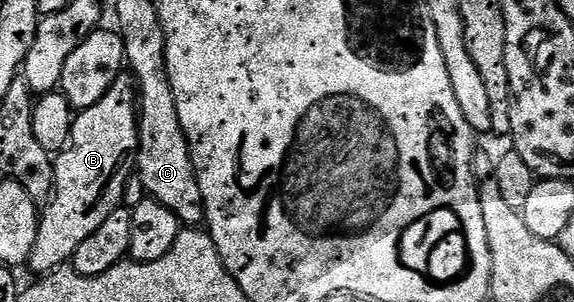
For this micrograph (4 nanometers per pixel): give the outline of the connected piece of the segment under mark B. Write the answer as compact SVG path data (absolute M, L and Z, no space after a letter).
M120 74L113 82L113 86L109 86L109 90L105 94L105 98L101 98L101 102L97 102L93 106L82 109L72 119L71 122L71 139L67 141L66 148L54 157L55 162L55 191L51 194L51 201L42 209L39 217L39 229L37 230L37 242L33 242L33 254L29 261L29 268L39 272L35 274L46 274L56 271L68 263L74 257L77 246L81 246L81 242L85 242L85 238L89 238L89 234L93 234L93 230L97 230L97 226L101 226L101 222L105 222L105 218L109 218L109 214L113 214L113 210L123 204L123 187L126 186L126 179L136 171L137 157L139 155L139 105L131 102L131 104L123 104L123 100L134 101L137 96L137 85L130 75Z

